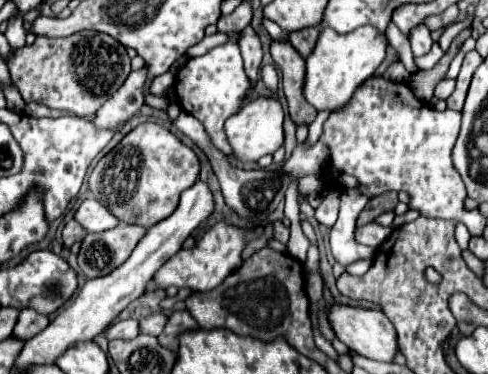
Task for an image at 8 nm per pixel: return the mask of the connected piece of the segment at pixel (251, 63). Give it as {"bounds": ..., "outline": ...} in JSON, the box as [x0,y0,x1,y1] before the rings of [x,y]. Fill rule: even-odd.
{"bounds":[238,25,262,83],"outline":[[[248,25],[238,39],[242,57],[244,57],[244,67],[246,67],[246,75],[250,77],[252,83],[258,81],[258,73],[260,73],[260,65],[262,65],[262,45],[260,45],[260,37],[258,33],[252,29],[252,25]]]}

